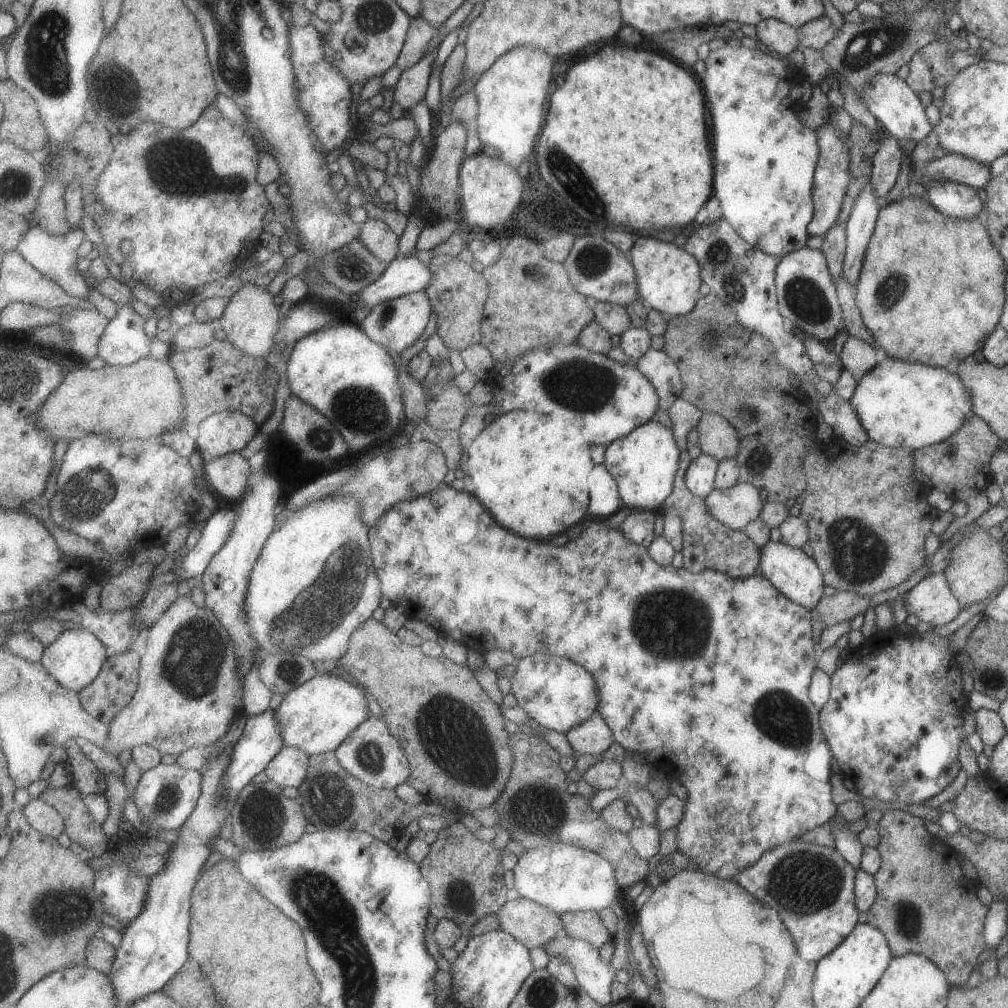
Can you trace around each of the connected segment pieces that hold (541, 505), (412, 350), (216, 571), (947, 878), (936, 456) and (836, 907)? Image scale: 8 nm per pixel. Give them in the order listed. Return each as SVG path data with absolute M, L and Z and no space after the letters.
M514 410L506 413L501 413L499 416L491 417L487 421L484 429L474 438L473 442L468 448L468 475L473 479L475 484L475 490L473 494L477 495L481 502L493 513L493 516L509 530L521 534L521 536L537 539L537 540L549 540L551 536L557 536L557 534L565 533L565 530L569 530L571 526L579 524L581 518L585 516L585 512L588 512L588 485L587 475L589 471L594 467L591 458L589 458L589 446L592 442L589 442L589 438L585 438L585 430L578 430L574 424L569 424L567 421L557 421L545 413L538 413L530 410Z
M436 255L428 267L432 272L432 279L425 289L435 309L423 336L415 344L411 344L409 348L399 353L399 359L408 366L409 370L411 359L425 350L426 341L436 331L444 340L447 340L452 349L459 351L481 343L484 337L482 322L484 308L490 295L490 286L483 272L476 272L471 263L451 255Z
M256 471L250 480L249 490L238 508L234 532L225 546L213 557L201 580L202 588L206 592L206 605L217 615L217 618L220 618L233 639L238 658L238 674L241 677L253 670L257 657L261 660L264 658L260 644L253 638L246 605L253 569L256 568L269 537L278 526L275 506L279 504L279 498L281 498L281 484L275 482L273 476L263 476Z
M888 810L876 823L880 836L876 849L882 863L872 874L876 895L866 910L866 923L881 931L893 957L907 953L926 956L941 969L951 987L963 987L977 964L977 957L986 947L983 929L988 908L977 899L976 883L961 873L956 858L958 853L939 837L927 832L924 821L904 811Z
M969 415L947 438L941 442L933 443L931 446L924 446L911 450L914 470L919 470L929 478L934 489L943 492L946 496L954 500L963 500L969 506L967 522L975 520L977 516L983 514L990 504L986 499L986 488L991 481L990 476L990 456L1001 444L1002 440L988 428L988 424L977 415Z
M794 838L763 852L755 862L743 867L740 873L734 876L734 880L759 902L779 914L801 958L816 963L829 954L857 924L859 911L854 903L856 872L834 848Z

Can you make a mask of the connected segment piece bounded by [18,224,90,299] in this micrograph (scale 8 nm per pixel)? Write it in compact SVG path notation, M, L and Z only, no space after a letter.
M38 224L23 234L18 251L37 270L45 273L57 284L60 284L71 296L87 299L90 288L87 286L87 280L84 277L85 274L81 274L79 268L77 268L77 260L79 260L78 250L85 238L85 232L82 229L73 229L63 234L55 234Z

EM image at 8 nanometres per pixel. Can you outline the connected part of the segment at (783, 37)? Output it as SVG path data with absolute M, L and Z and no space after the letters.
M774 18L760 20L755 25L756 39L771 52L787 56L798 47L798 29Z

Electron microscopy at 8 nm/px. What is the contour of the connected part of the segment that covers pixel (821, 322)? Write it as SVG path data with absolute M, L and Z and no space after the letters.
M808 247L780 257L774 274L776 303L786 323L799 328L803 333L817 340L829 340L843 331L843 319L837 300L826 256L819 249Z

